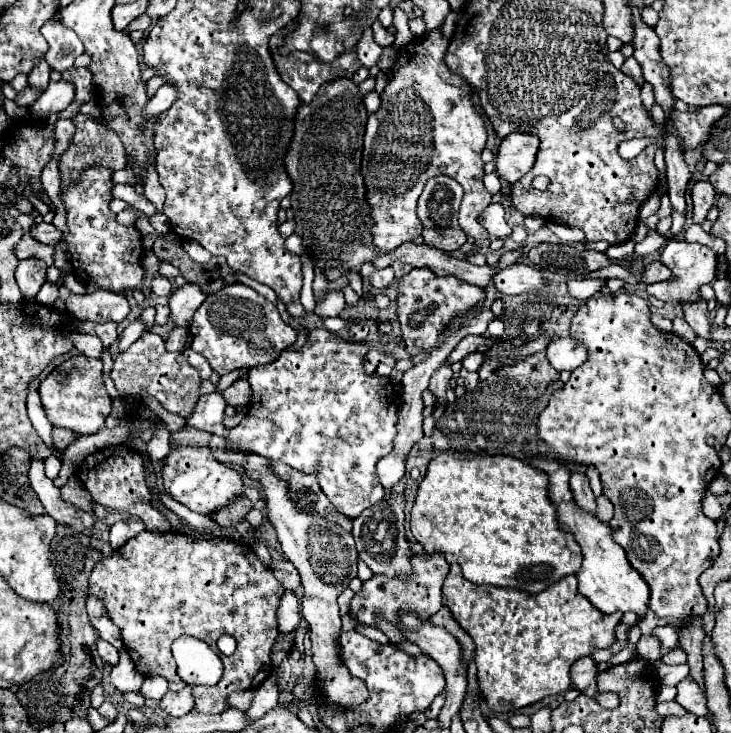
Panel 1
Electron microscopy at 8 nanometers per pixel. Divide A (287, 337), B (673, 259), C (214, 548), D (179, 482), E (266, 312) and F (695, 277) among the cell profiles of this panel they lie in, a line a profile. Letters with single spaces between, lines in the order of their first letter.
A E
B F
C
D

